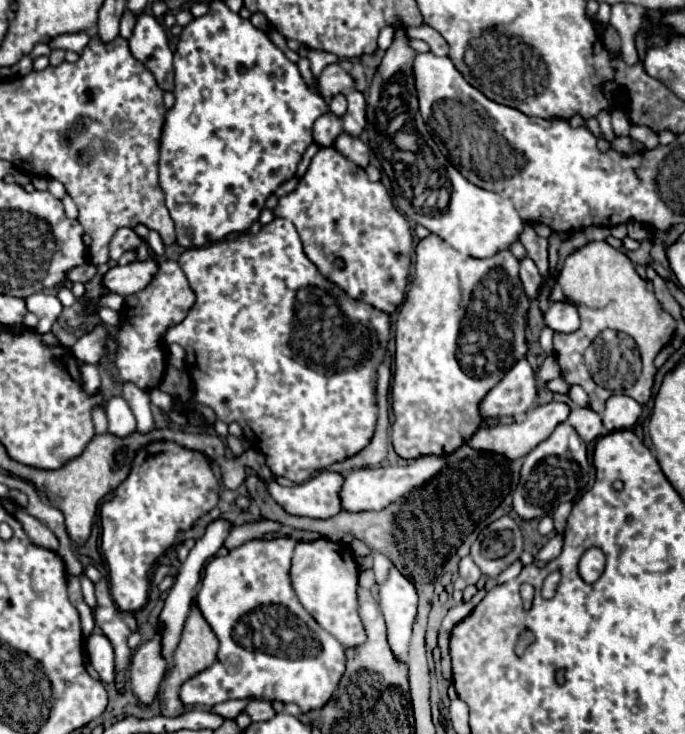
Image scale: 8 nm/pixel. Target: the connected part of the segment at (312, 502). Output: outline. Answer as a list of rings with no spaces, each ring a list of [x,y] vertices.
[[[324,470],[322,474],[290,488],[280,486],[278,482],[270,482],[268,492],[292,516],[330,518],[332,514],[340,512],[340,486],[342,476]]]

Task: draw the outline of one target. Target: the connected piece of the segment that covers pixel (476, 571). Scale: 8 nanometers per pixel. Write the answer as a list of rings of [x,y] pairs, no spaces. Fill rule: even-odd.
[[[464,556],[460,560],[460,576],[466,580],[466,584],[476,584],[482,576],[480,568],[474,564],[474,560],[470,556]]]

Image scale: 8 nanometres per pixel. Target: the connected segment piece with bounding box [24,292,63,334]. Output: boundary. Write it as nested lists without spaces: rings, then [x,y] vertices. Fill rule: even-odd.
[[[45,292],[32,294],[32,296],[28,296],[24,302],[26,302],[28,312],[32,312],[32,314],[38,317],[39,323],[36,330],[38,330],[40,334],[52,330],[54,322],[58,319],[63,310],[63,305],[57,296]],[[44,326],[48,326],[48,328],[44,328]]]

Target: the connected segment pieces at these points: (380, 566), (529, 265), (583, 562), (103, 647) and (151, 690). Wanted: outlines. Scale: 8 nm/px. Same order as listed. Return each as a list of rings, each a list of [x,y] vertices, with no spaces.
[[[372,552],[372,556],[374,556],[374,574],[376,574],[376,584],[382,584],[382,582],[386,582],[386,578],[388,578],[388,572],[390,572],[392,562],[390,562],[384,554],[380,554],[380,552]]]
[[[524,258],[520,262],[520,280],[524,284],[524,292],[530,300],[534,300],[538,296],[538,288],[542,284],[542,274],[538,272],[536,264],[530,258]]]
[[[588,548],[578,562],[578,574],[584,582],[592,584],[596,582],[596,578],[600,578],[600,574],[604,572],[604,566],[606,566],[604,552],[600,548]]]
[[[92,634],[88,640],[88,660],[102,682],[114,682],[114,650],[104,634]]]
[[[156,632],[152,640],[140,644],[132,656],[130,688],[142,704],[150,704],[158,692],[160,680],[164,676],[166,662],[160,656],[160,634]]]

